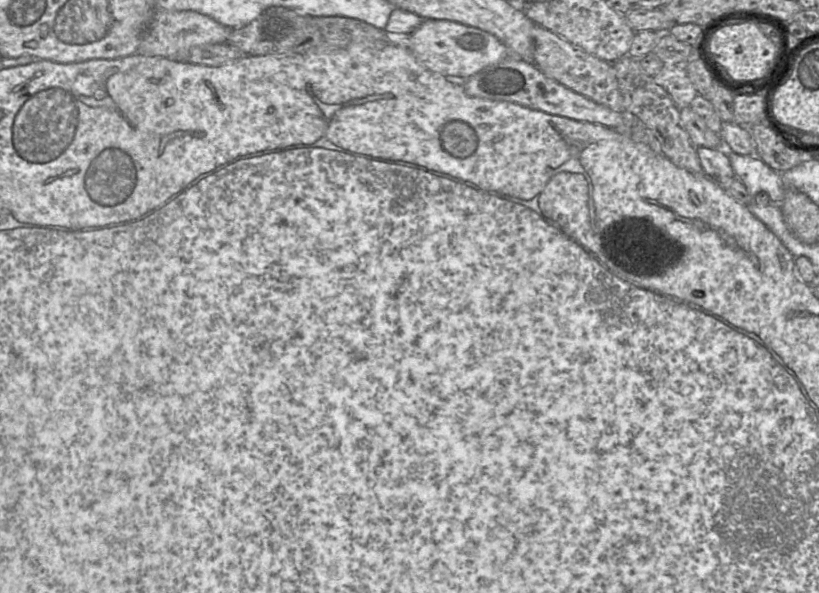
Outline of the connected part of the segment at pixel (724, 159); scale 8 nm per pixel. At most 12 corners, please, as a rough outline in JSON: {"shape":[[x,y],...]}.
{"shape":[[698,147],[706,176],[743,205],[751,203],[729,152]]}

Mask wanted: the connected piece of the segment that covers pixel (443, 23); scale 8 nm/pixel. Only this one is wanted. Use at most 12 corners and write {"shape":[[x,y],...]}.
{"shape":[[424,19],[406,38],[444,76],[472,76],[511,58],[496,36]]}

